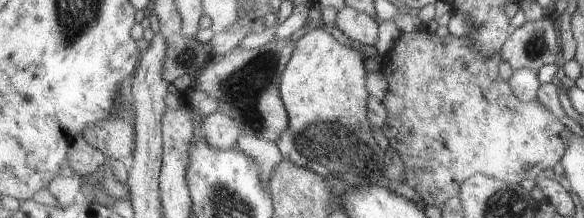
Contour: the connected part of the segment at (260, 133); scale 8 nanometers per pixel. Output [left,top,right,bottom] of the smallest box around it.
[193,36,297,142]

